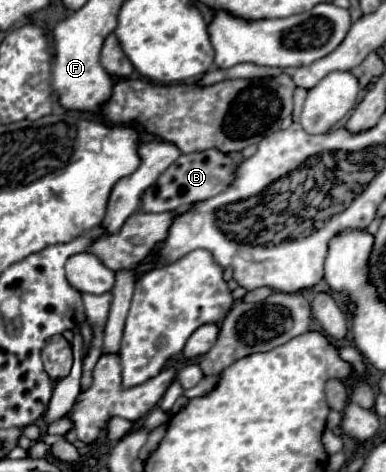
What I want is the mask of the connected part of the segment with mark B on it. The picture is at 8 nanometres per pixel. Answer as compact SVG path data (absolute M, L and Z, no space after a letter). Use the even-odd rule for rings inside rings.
M207 150L207 152L193 152L193 154L181 154L175 164L159 176L159 180L143 192L143 204L139 212L175 212L183 210L199 200L207 200L219 192L223 192L229 182L233 180L233 166L229 154L223 154L219 150Z

